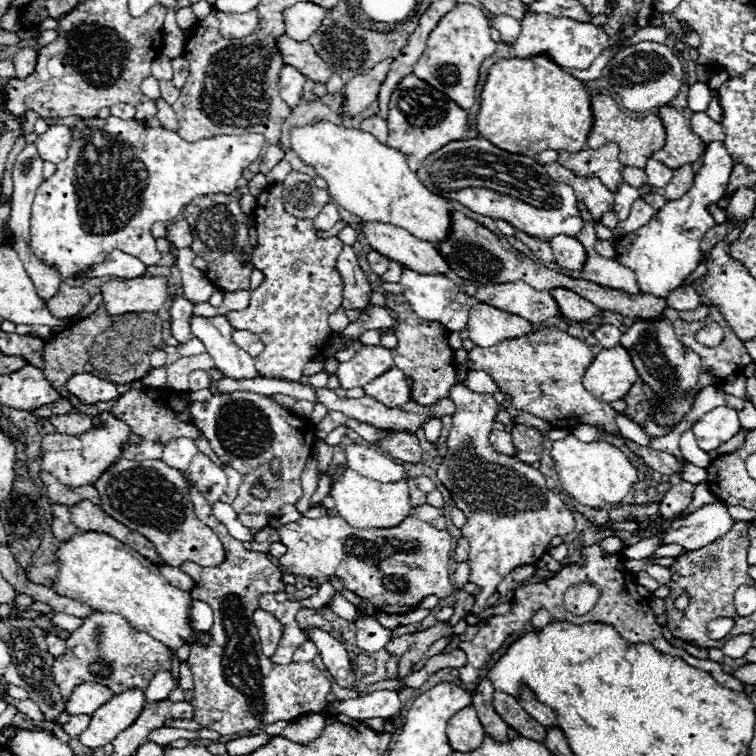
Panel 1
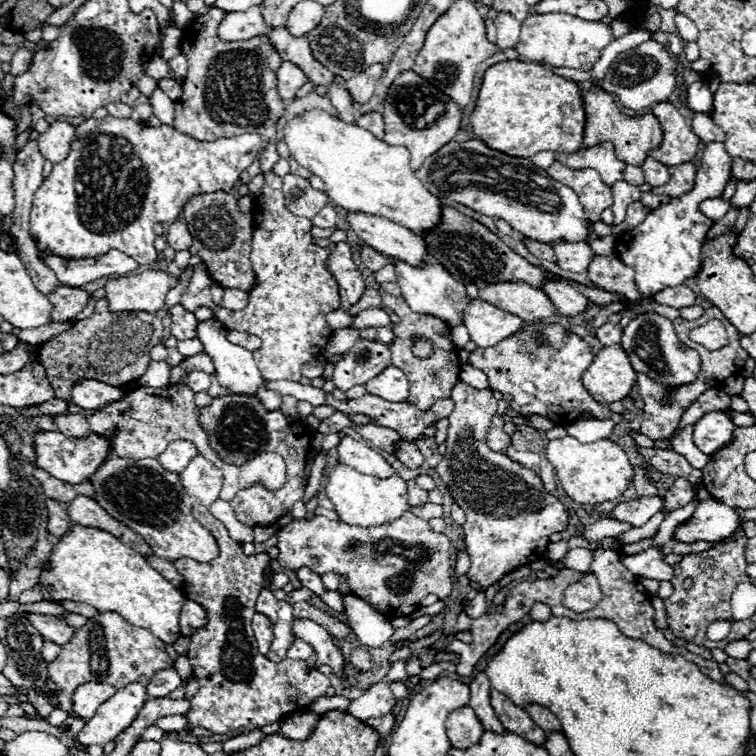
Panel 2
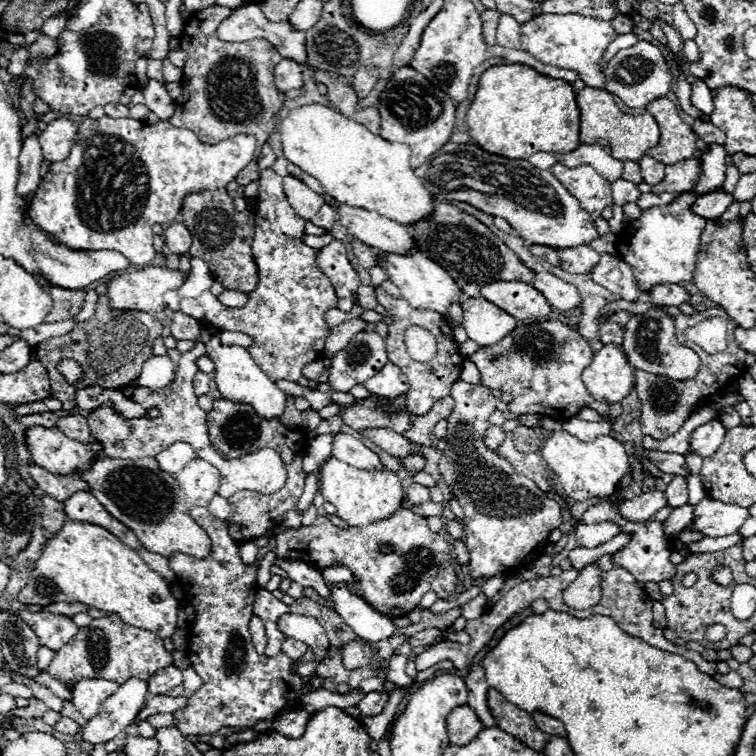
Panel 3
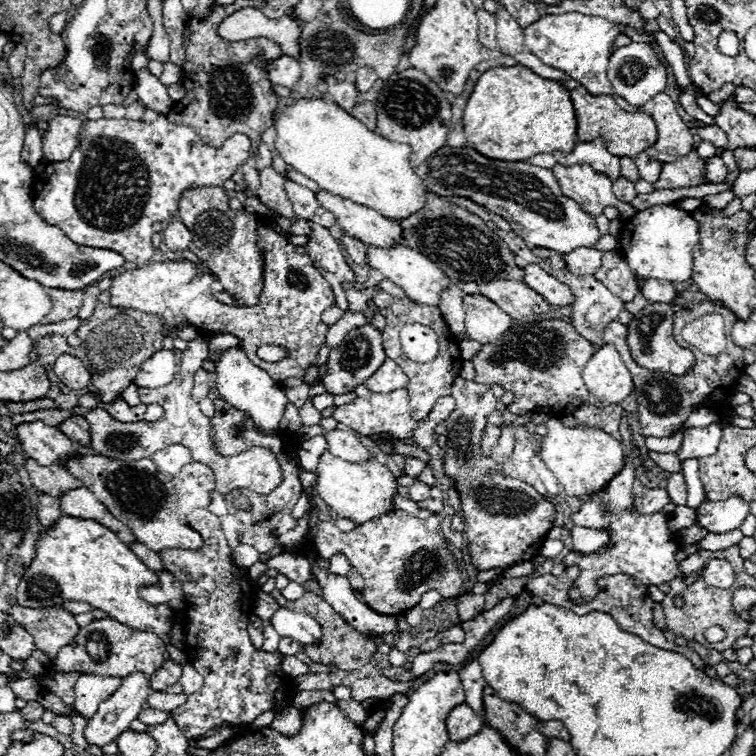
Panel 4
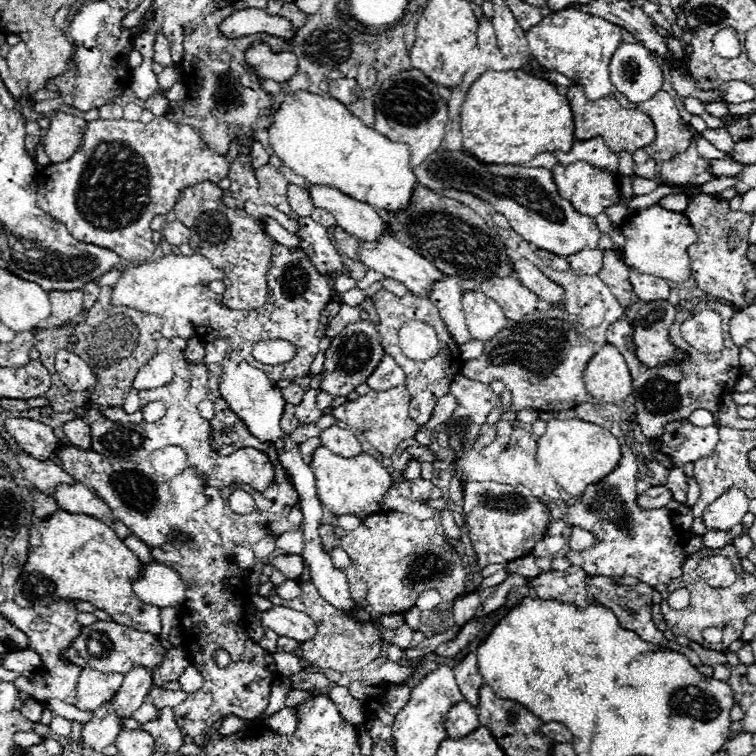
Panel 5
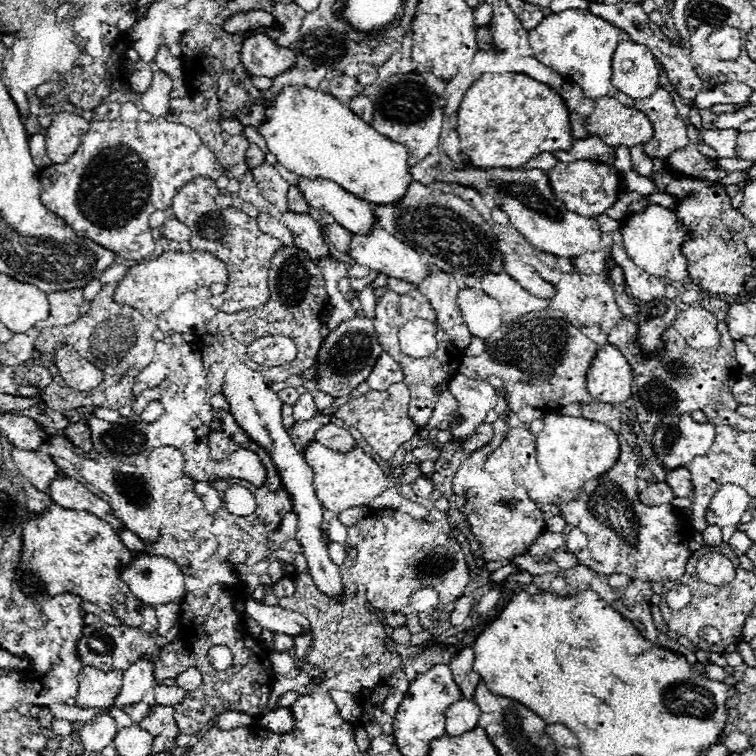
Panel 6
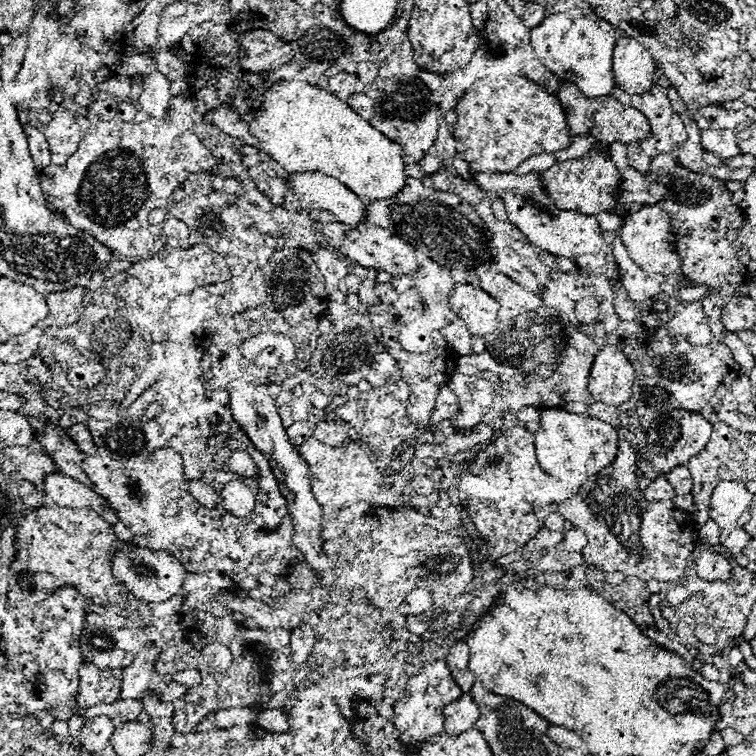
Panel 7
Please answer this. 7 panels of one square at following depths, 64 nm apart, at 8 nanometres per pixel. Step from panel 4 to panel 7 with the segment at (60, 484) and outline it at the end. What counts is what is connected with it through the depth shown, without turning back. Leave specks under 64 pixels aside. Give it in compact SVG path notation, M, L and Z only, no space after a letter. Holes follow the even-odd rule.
M12 446L10 458L16 464L16 468L20 470L20 474L24 476L24 480L28 480L36 486L44 484L46 476L56 472L56 464L52 462L52 458L46 456L44 452L40 452L38 448L34 448L34 446L28 446L28 448Z

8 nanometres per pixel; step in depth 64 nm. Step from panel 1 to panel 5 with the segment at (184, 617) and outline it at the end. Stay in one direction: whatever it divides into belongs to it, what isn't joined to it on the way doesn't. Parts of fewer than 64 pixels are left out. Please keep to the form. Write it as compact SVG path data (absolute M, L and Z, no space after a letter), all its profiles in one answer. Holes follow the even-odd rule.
M58 510L48 520L36 522L30 528L30 552L22 576L34 580L16 582L14 602L22 608L34 608L52 604L52 600L60 598L84 600L108 612L118 624L160 634L160 608L140 602L132 590L132 582L140 576L140 572L140 560L112 532L112 528L92 516Z

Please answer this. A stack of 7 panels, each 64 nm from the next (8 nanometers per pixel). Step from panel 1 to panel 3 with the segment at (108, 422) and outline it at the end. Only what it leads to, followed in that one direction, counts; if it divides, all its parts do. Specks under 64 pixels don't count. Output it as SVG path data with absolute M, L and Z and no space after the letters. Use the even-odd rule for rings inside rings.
M32 426L26 432L28 450L32 454L32 462L54 472L56 476L78 476L92 468L94 460L100 458L102 446L88 442L82 444L64 436L58 428L42 428Z

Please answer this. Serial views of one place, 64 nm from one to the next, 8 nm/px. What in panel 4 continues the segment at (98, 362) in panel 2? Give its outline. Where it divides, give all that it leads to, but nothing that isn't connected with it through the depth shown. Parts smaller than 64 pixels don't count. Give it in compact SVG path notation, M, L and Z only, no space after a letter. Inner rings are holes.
M108 290L102 292L100 300L96 304L96 312L88 320L84 320L80 324L80 328L76 330L76 336L80 336L84 340L82 346L68 346L64 336L44 336L34 344L34 350L38 354L38 362L46 368L46 372L50 376L50 382L52 382L48 398L54 400L60 410L72 410L72 408L78 406L80 394L100 392L102 402L110 404L128 384L134 382L134 378L140 372L142 362L146 362L156 352L154 350L154 336L158 332L162 332L162 322L160 322L158 316L134 312L130 308L114 308L114 306L110 306ZM60 354L78 356L86 364L86 368L90 368L92 380L82 392L70 390L54 374L54 362L56 362L56 356L60 356Z

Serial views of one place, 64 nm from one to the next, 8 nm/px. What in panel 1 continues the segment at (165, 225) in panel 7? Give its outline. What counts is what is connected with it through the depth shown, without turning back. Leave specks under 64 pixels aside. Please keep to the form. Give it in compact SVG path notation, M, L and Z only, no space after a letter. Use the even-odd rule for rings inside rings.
M176 220L174 224L168 226L168 234L166 238L170 240L172 246L176 248L186 248L192 244L192 230L190 224L186 220Z

